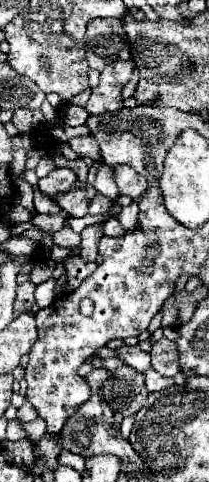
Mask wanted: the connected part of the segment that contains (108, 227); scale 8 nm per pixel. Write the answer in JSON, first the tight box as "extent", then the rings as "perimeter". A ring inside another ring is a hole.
{"extent":[104,218,124,238],"perimeter":[[[108,218],[108,220],[104,222],[104,234],[106,234],[106,236],[114,236],[114,238],[124,236],[124,228],[120,226],[118,218]]]}

